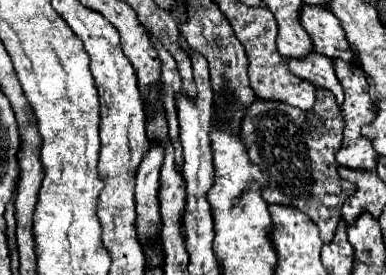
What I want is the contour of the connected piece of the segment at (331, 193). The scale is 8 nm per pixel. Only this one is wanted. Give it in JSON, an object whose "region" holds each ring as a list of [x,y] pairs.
{"region":[[[316,88],[316,104],[312,110],[298,110],[294,106],[286,106],[284,102],[262,102],[262,98],[256,98],[252,106],[246,110],[244,120],[242,120],[242,142],[248,148],[250,162],[256,164],[264,178],[268,180],[268,186],[262,188],[262,198],[266,202],[274,204],[284,204],[284,206],[294,206],[308,214],[316,226],[320,228],[322,242],[330,242],[336,230],[336,224],[340,220],[340,206],[342,202],[356,190],[350,182],[340,180],[336,168],[334,154],[338,152],[342,144],[342,116],[340,108],[336,104],[336,98],[332,92],[326,92],[322,88]]]}

